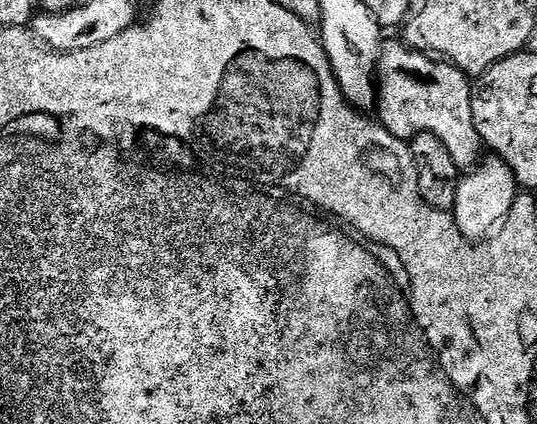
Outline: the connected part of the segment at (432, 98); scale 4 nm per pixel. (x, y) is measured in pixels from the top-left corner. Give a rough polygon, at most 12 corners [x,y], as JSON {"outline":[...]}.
{"outline":[[381,44],[379,122],[439,137],[461,173],[481,162],[464,71]]}

